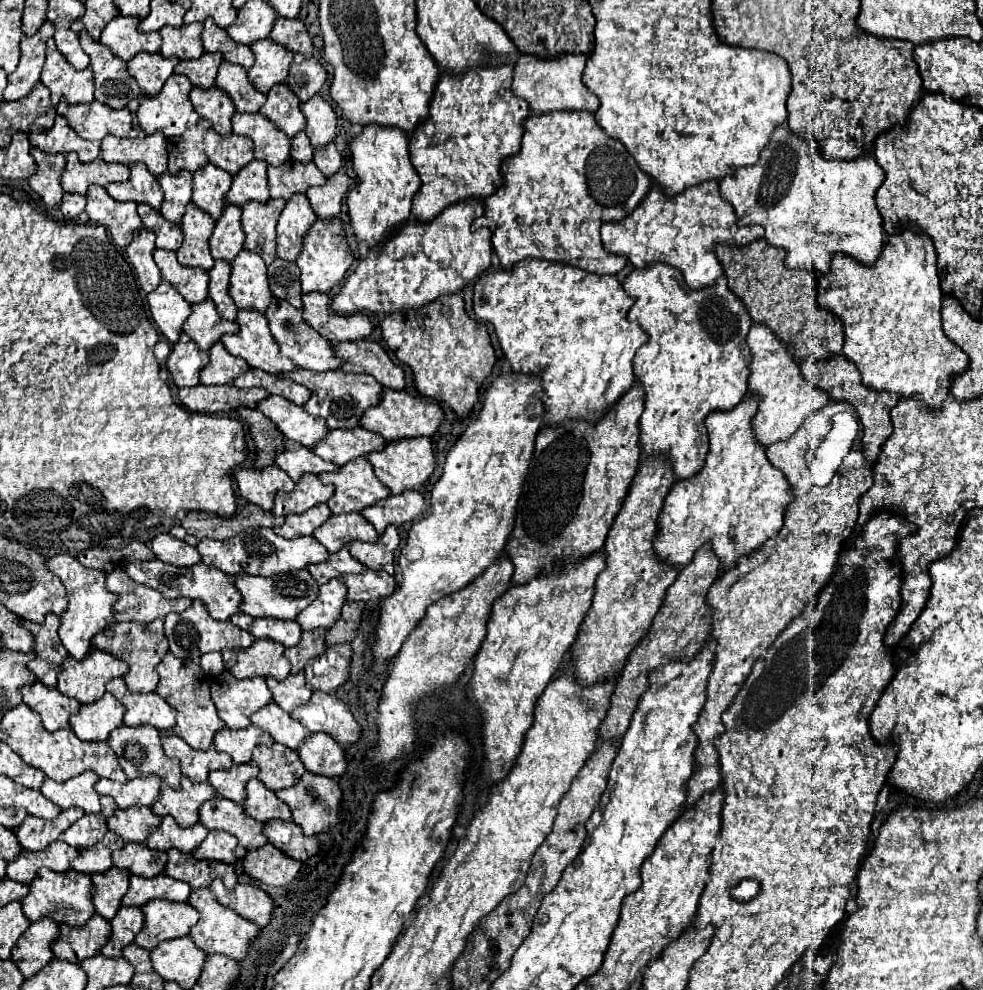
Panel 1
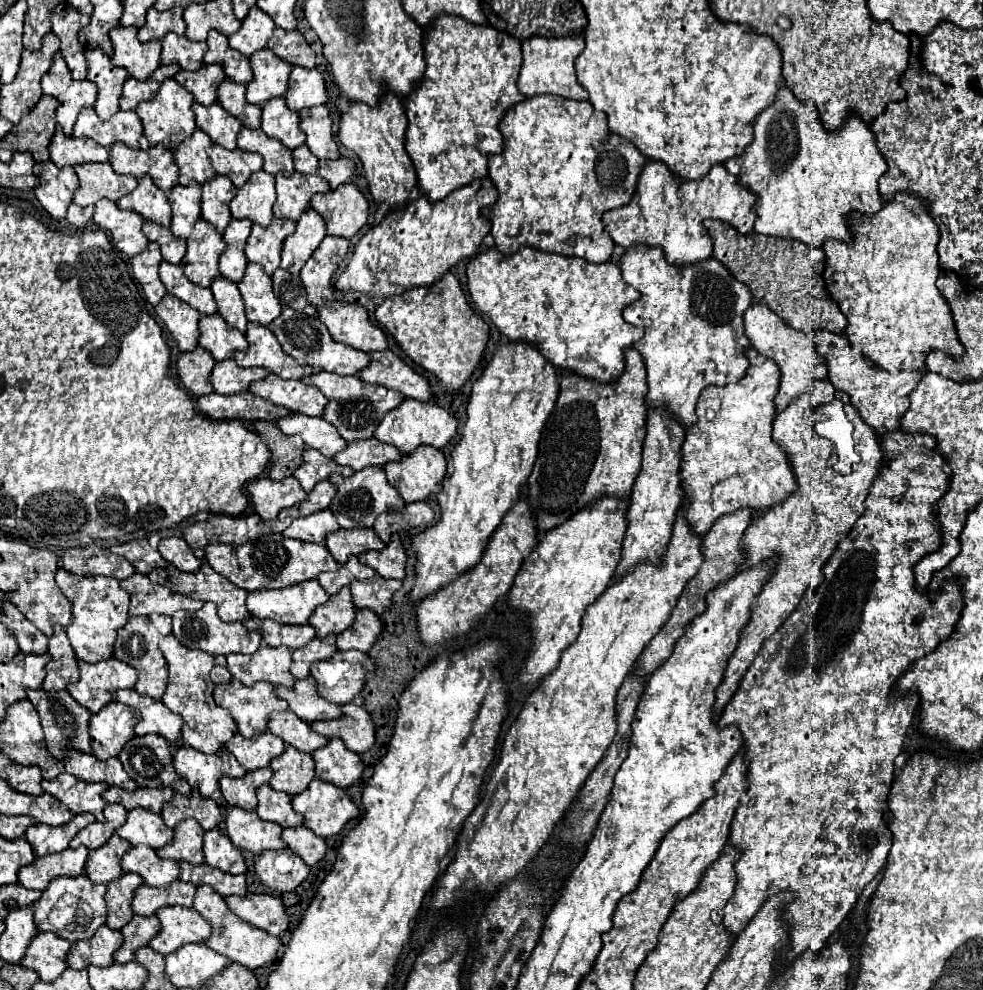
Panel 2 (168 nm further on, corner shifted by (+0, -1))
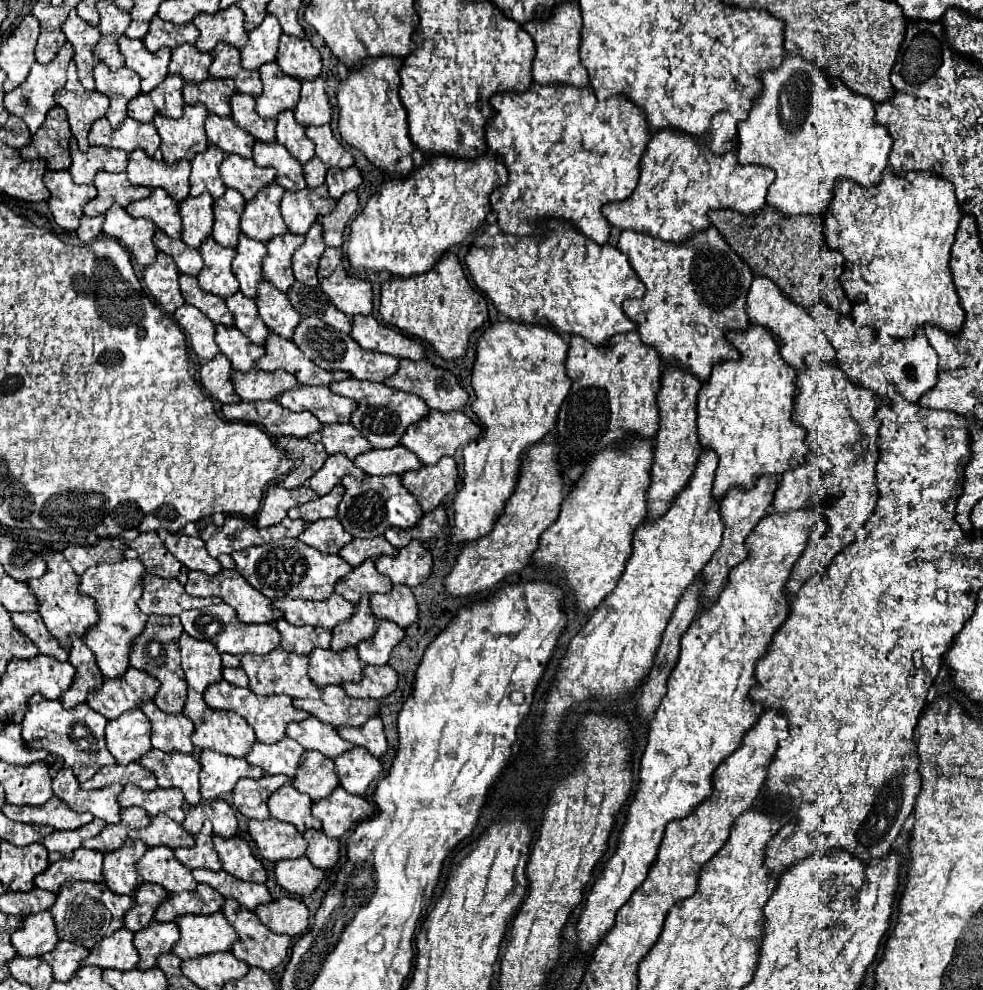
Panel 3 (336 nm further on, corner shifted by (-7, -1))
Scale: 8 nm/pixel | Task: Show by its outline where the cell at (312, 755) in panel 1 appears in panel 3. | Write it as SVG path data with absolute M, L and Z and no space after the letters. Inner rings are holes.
M361 747L349 749L349 753L335 757L333 763L335 763L337 777L341 781L341 787L355 795L363 795L369 783L381 773L379 759Z

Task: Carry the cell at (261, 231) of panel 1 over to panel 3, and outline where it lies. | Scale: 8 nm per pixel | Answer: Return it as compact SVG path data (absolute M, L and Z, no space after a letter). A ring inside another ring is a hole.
M285 233L281 237L273 237L273 241L267 241L267 255L261 263L263 277L281 291L287 291L295 281L291 271L291 255L303 245L303 241L305 237L295 233Z

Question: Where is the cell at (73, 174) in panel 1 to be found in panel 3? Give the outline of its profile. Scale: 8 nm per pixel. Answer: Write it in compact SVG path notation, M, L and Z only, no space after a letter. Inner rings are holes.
M97 173L93 183L97 187L97 197L83 209L83 213L89 217L103 215L113 203L127 207L129 203L151 195L149 187L129 183L127 173Z

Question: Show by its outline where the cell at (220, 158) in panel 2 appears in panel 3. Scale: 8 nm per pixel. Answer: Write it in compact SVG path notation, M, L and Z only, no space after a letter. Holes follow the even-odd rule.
M225 157L219 171L221 181L227 187L237 189L247 201L257 195L257 189L263 189L275 179L275 169L257 167L253 159L243 157Z

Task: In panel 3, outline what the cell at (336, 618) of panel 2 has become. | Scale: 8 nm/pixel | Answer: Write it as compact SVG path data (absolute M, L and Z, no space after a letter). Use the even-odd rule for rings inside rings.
M361 597L361 601L355 605L353 619L341 621L337 629L333 629L333 641L331 649L341 651L347 645L357 645L363 639L369 639L377 629L377 619L369 609L369 597Z

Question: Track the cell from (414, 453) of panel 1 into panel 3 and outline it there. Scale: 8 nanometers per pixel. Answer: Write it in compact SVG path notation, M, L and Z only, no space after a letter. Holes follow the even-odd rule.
M453 457L439 459L437 465L423 465L423 469L401 475L403 485L419 501L423 511L435 509L441 499L457 485L457 465Z

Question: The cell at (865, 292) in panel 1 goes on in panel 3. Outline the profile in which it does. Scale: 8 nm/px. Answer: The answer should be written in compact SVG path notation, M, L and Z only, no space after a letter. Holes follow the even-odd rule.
M885 171L883 173L883 181L875 189L863 189L861 185L857 185L853 181L839 179L837 187L835 187L835 199L831 201L829 213L825 215L825 237L827 237L827 245L831 249L837 249L845 257L845 269L843 269L843 275L839 277L839 281L841 281L841 287L845 289L847 299L851 301L851 307L853 307L851 309L851 317L853 317L853 321L857 325L861 325L861 327L873 329L873 333L877 333L879 341L883 337L893 337L897 341L905 341L909 337L915 337L917 329L925 327L925 323L931 323L931 325L939 327L941 331L957 335L961 331L961 327L963 327L965 311L959 305L959 297L957 297L957 291L955 291L955 285L953 285L953 279L951 279L949 251L951 251L951 245L955 241L955 231L959 227L959 219L961 219L961 211L959 211L959 205L957 205L957 199L955 199L953 185L947 183L947 181L943 181L937 175L931 175L931 173L913 173L911 171L911 173L905 173L903 177L897 177L897 175L893 175L893 171Z

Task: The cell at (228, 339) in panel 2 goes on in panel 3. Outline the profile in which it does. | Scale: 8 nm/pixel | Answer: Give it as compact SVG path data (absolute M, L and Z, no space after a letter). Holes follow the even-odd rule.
M217 325L215 341L221 349L221 353L231 361L233 369L237 371L249 371L255 367L255 361L265 353L261 345L255 345L249 341L237 327L225 327Z

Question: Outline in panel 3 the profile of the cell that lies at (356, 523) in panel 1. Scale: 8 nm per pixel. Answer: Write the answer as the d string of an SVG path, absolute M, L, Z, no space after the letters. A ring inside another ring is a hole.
M381 535L373 539L353 539L349 545L339 549L339 557L343 557L351 567L361 565L369 557L379 555L395 555L397 549Z

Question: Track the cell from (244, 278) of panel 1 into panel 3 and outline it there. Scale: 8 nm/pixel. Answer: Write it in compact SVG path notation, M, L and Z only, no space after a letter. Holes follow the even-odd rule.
M261 279L257 285L255 303L259 307L259 315L271 333L277 333L285 339L293 337L293 329L301 321L301 315L291 307L287 295L275 289L269 281Z

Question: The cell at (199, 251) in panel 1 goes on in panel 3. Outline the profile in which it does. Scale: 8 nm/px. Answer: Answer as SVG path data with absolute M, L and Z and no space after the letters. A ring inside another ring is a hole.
M209 237L201 247L199 253L203 257L203 269L201 275L197 275L199 287L219 295L219 297L229 297L233 291L239 289L239 281L231 271L231 261L235 257L235 249L221 247L213 237Z

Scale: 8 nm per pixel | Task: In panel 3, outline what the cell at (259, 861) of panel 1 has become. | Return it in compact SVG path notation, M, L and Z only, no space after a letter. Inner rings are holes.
M297 857L297 859L281 859L275 863L275 879L277 883L299 897L311 895L313 889L321 883L323 871L313 867L307 857Z

